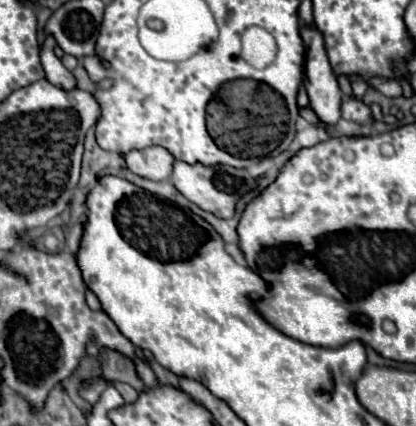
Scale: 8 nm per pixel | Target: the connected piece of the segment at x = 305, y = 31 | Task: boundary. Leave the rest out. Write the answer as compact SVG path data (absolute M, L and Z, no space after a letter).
M303 26L301 38L307 48L305 58L305 78L303 86L309 94L311 108L317 112L319 120L335 126L341 118L341 88L333 68L329 68L329 58L325 56L323 36L315 26Z

